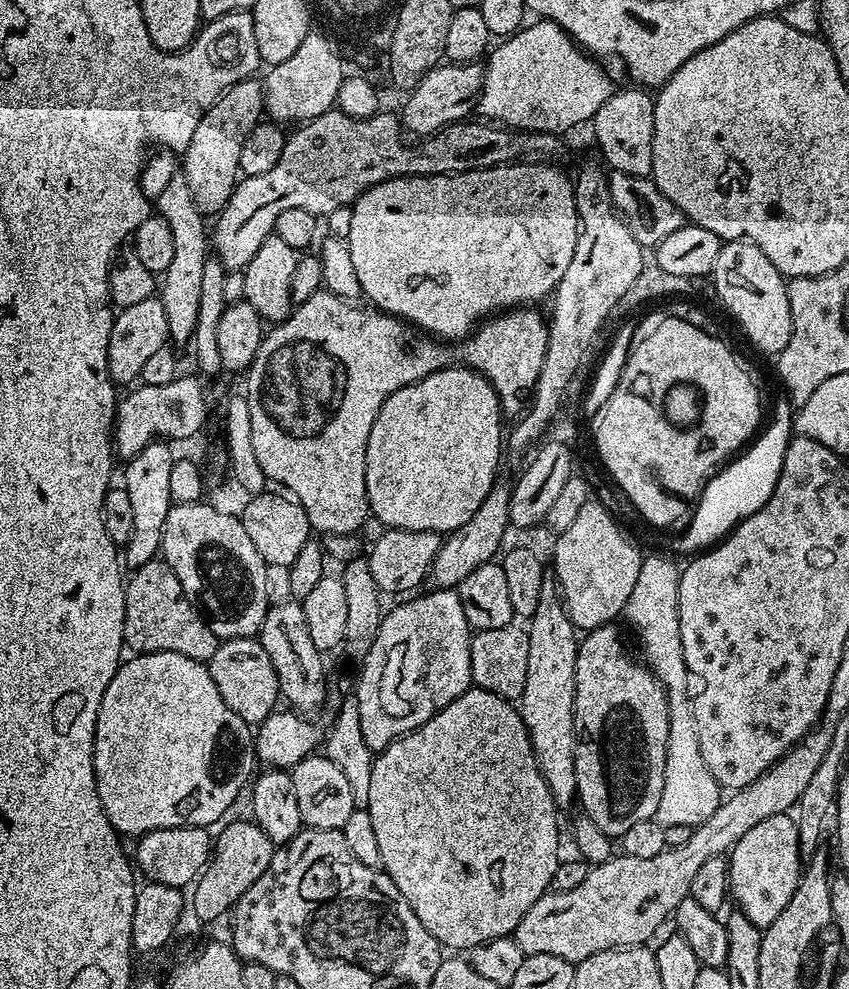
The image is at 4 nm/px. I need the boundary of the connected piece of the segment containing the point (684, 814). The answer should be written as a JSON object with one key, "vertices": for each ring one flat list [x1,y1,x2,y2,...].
{"vertices":[[645,555,640,562,638,582,626,602,623,615,628,616,636,636,640,639,642,659,658,677,660,684,668,691,670,710,670,738,666,758,666,778,662,786,662,798,658,802,655,820,665,828,670,826,690,826,695,828,706,822,714,810,718,810,722,799,722,789,714,774,702,762,702,750,698,746,698,726,694,722,694,710,688,680,690,673,684,661,680,615,678,614,678,586,681,565,675,564,668,556]]}

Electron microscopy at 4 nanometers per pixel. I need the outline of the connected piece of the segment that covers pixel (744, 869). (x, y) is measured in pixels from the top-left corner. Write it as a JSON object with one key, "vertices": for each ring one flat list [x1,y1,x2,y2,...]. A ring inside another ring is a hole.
{"vertices":[[786,814,771,816,766,818,766,822,758,822,758,826,754,826,746,834,742,834,742,838,732,847,732,851,727,857,728,886,731,899,736,899,735,907,743,916,750,918,750,922,754,922,756,928,761,930,771,926,774,920,782,913,782,910,786,908,787,903,790,902,790,890,796,890,794,880,764,878,764,854,768,856,766,868,770,870,768,862,772,860,770,858,772,842,774,842,774,846,778,846,776,830,784,822,786,822],[774,824,776,824,776,830,774,830],[760,850,762,850,762,854,758,854],[750,852,756,852,756,854,750,854]]}

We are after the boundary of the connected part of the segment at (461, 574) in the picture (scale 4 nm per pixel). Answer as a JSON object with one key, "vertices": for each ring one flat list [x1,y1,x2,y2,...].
{"vertices":[[504,478,497,479,490,494,486,494,482,507,462,527,455,528,443,537,430,573,430,580,433,580,436,588,455,589,470,574,474,574,478,566,489,563,495,557,492,555,496,551,501,551,500,543,504,540,504,531,509,531,510,528,508,511,512,505,512,487]]}

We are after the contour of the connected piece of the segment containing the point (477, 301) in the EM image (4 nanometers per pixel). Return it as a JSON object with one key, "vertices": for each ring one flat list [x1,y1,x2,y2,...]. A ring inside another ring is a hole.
{"vertices":[[505,162,494,168,479,168,473,172,454,172,451,176,399,176,393,180,382,182,364,192,351,205,353,217,350,221,350,232,347,236,351,261,354,262,355,273,361,282,361,290,365,297,372,299,377,309,390,316,399,316,409,324,425,333,431,334,441,341,463,341,472,335,474,329,485,318,491,317,497,310,511,310,521,306,532,306,535,300,547,301,562,282,562,274,566,274,566,266,570,266,570,258,574,258,574,246,580,233,580,219,576,209,576,189,570,176,552,162]]}

